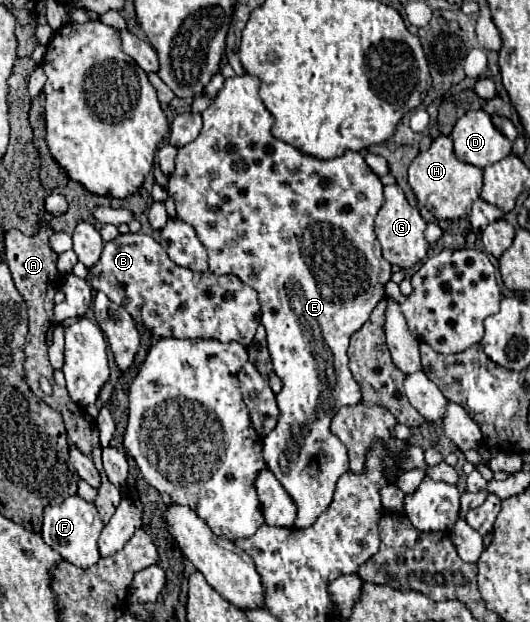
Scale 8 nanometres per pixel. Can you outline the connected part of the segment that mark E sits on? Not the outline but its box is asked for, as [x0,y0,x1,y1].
[167,75,391,529]

